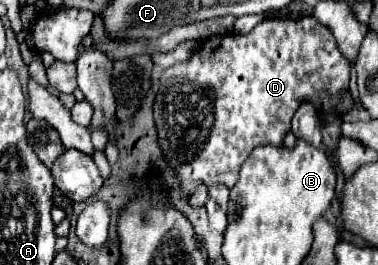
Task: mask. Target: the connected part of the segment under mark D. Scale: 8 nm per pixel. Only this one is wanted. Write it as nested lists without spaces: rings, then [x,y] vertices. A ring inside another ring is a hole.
[[[314,16],[300,20],[272,18],[260,22],[250,34],[224,34],[202,42],[200,50],[190,60],[162,72],[160,90],[154,102],[158,144],[180,182],[182,196],[190,198],[200,184],[224,184],[234,188],[240,166],[256,146],[284,144],[292,116],[304,102],[310,102],[320,116],[344,116],[354,106],[348,82],[350,60],[340,52],[330,28],[322,26]]]

